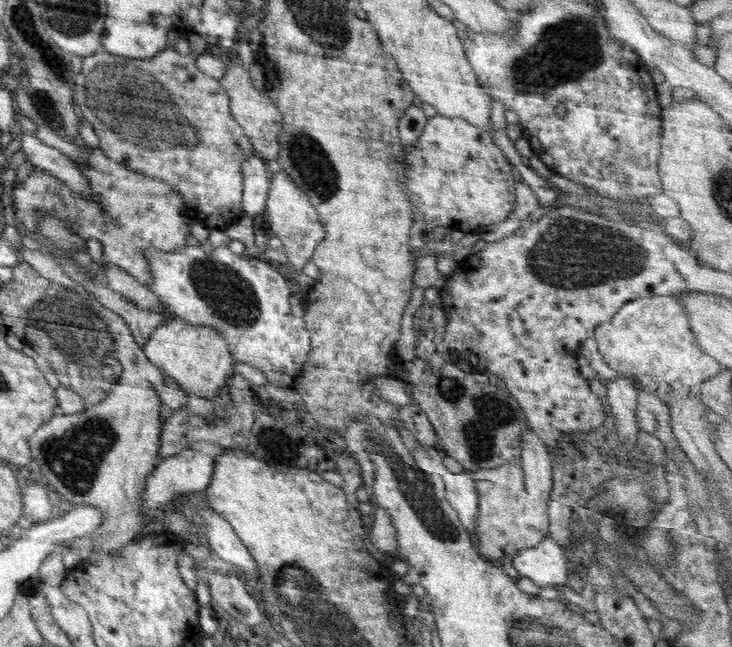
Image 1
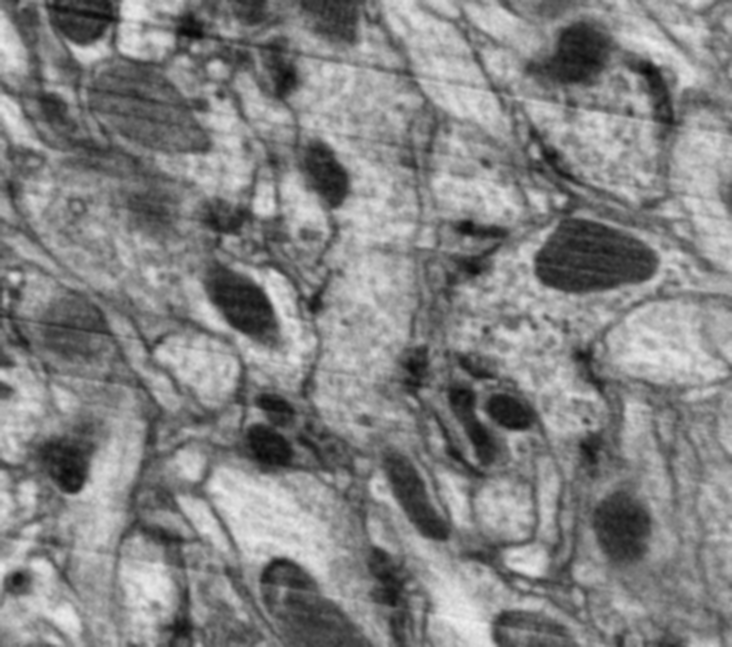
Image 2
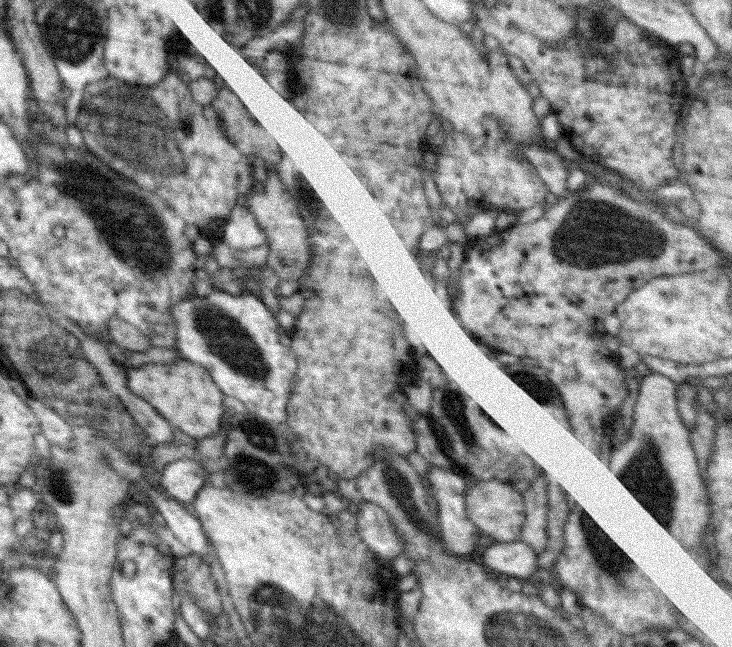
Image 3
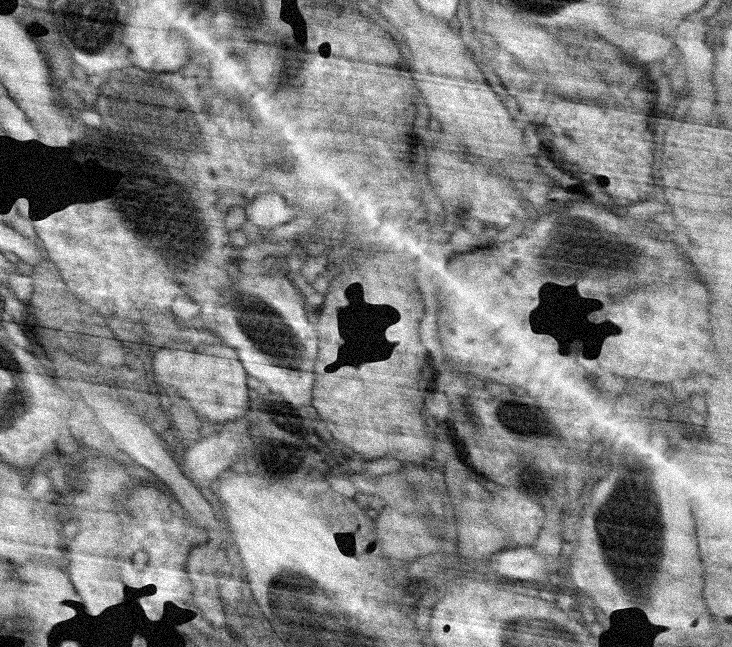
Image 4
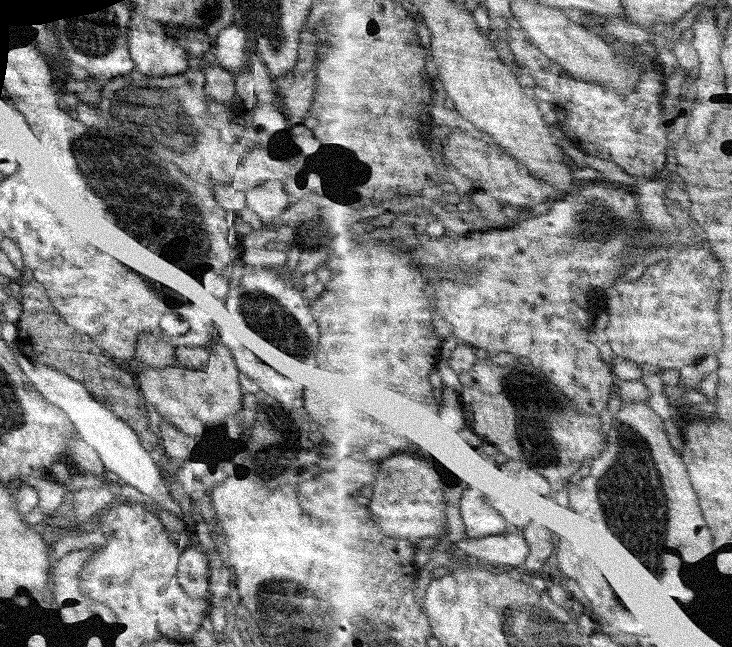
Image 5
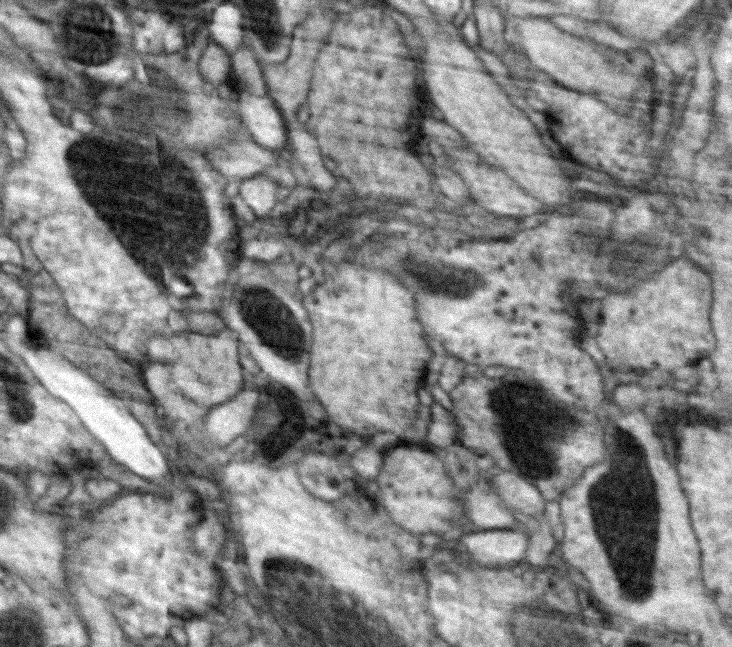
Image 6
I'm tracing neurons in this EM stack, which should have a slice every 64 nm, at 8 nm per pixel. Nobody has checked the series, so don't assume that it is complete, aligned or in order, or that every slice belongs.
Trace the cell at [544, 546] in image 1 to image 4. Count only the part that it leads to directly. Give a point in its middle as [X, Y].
[522, 563]

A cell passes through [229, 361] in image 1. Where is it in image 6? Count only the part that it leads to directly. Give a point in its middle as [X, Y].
[206, 370]

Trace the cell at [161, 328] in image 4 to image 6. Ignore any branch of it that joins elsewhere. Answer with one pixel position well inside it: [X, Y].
[161, 350]

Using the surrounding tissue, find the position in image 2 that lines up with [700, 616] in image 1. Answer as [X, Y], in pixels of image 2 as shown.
[690, 613]

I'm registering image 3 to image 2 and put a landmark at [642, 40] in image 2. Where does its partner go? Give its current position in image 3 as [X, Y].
[660, 15]

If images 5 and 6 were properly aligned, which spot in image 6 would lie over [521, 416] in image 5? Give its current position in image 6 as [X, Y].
[511, 427]

